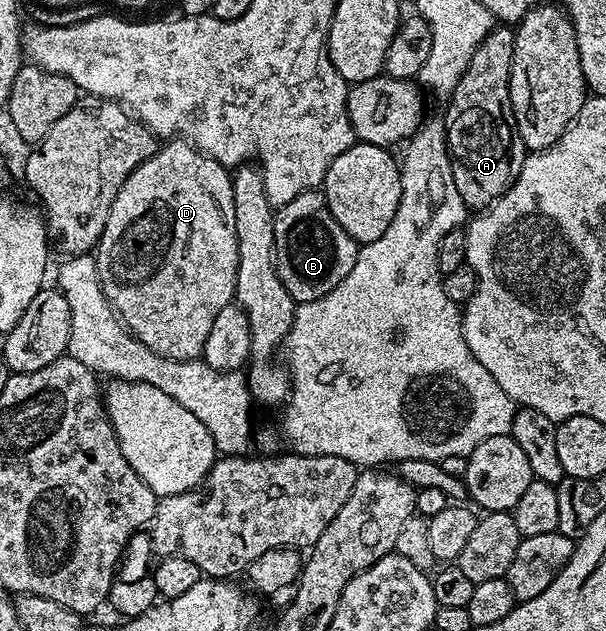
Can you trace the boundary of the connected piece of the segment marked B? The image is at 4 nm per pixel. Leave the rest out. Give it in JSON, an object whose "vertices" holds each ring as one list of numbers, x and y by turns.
{"vertices":[[309,190,286,202,274,216,276,273,296,304,330,294,354,270,358,245,332,216,323,191]]}

